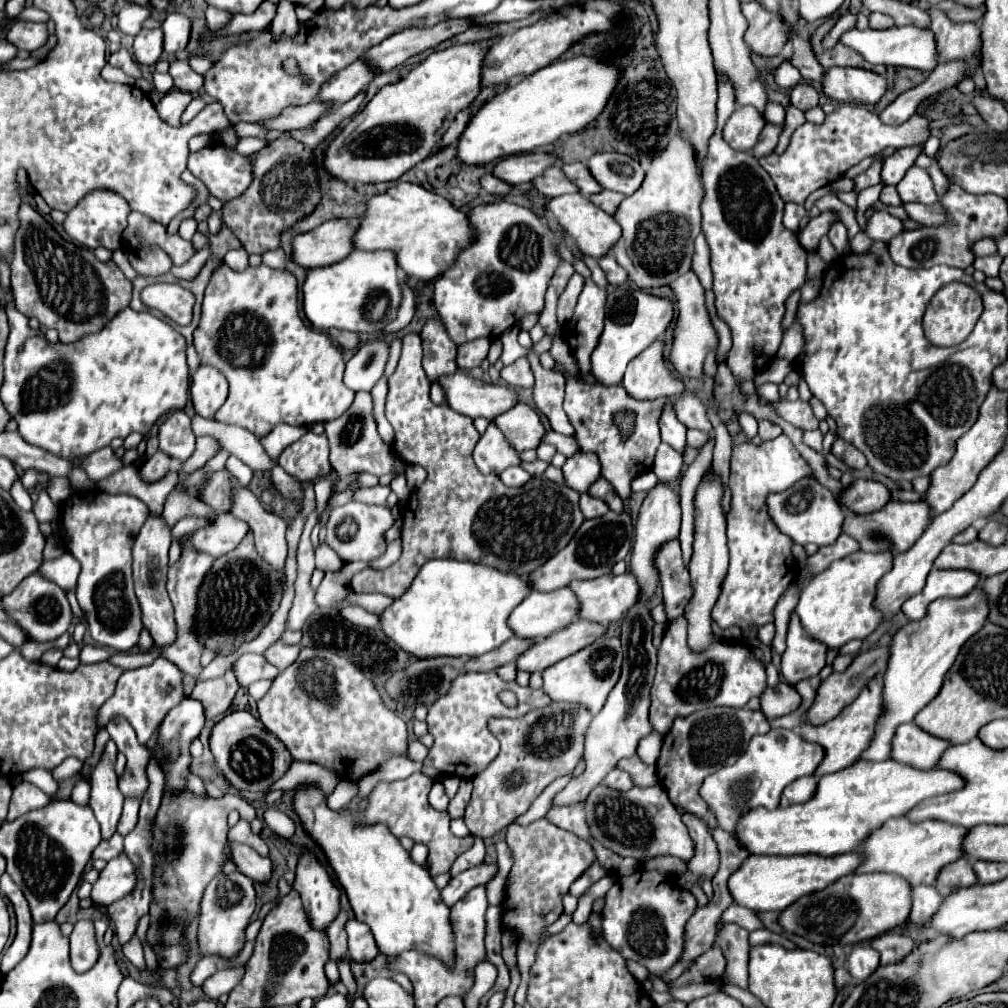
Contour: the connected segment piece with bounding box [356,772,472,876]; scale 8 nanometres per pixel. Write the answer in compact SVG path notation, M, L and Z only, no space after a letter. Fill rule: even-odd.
M416 772L404 780L380 782L368 796L368 808L356 816L358 824L386 824L394 836L408 836L414 842L428 846L426 868L432 876L448 872L452 862L472 846L472 836L458 838L450 832L448 812L438 812L428 804L428 792L434 780Z

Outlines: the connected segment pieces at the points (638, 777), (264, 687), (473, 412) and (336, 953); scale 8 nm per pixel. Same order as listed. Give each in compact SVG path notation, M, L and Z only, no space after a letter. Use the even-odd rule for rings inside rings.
M630 756L630 758L620 760L620 762L616 764L616 768L626 770L626 772L632 776L632 780L636 780L638 786L654 786L654 784L658 784L656 768L644 764L638 756Z
M258 680L258 682L254 682L254 684L250 684L250 696L254 698L254 700L260 700L260 698L264 698L266 696L266 692L270 690L270 686L272 686L272 680Z
M462 372L446 376L438 382L446 390L446 402L452 410L470 418L488 418L504 414L508 408L518 404L516 390L498 384L486 384Z
M340 910L336 920L326 928L326 934L330 938L330 956L332 956L332 960L340 960L340 958L347 956L347 933L344 930L346 920L348 920L346 910Z

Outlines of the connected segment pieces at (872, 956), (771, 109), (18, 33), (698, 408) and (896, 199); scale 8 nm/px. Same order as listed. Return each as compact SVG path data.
M856 946L848 956L848 970L856 982L866 980L870 974L876 972L878 966L878 952L874 952L874 948L870 946Z
M768 102L764 110L764 119L767 122L783 125L785 122L785 109L781 105Z
M16 20L10 28L10 32L6 34L8 42L12 42L18 50L26 50L32 52L40 46L44 46L46 38L48 38L48 30L46 24L42 22L26 22L26 20Z
M684 392L680 396L680 400L674 406L678 420L686 426L686 428L696 428L702 432L712 432L712 424L706 416L706 406L690 392Z
M884 186L882 192L880 192L880 200L886 204L886 206L902 206L902 200L896 192L896 186Z

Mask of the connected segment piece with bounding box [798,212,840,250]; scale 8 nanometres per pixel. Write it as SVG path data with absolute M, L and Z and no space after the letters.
M822 212L820 216L812 218L812 220L806 224L806 228L798 234L798 242L800 242L806 250L816 248L818 242L820 242L820 238L826 236L828 230L830 230L830 226L832 226L834 222L838 222L838 220L840 220L840 218L838 218L836 212Z

